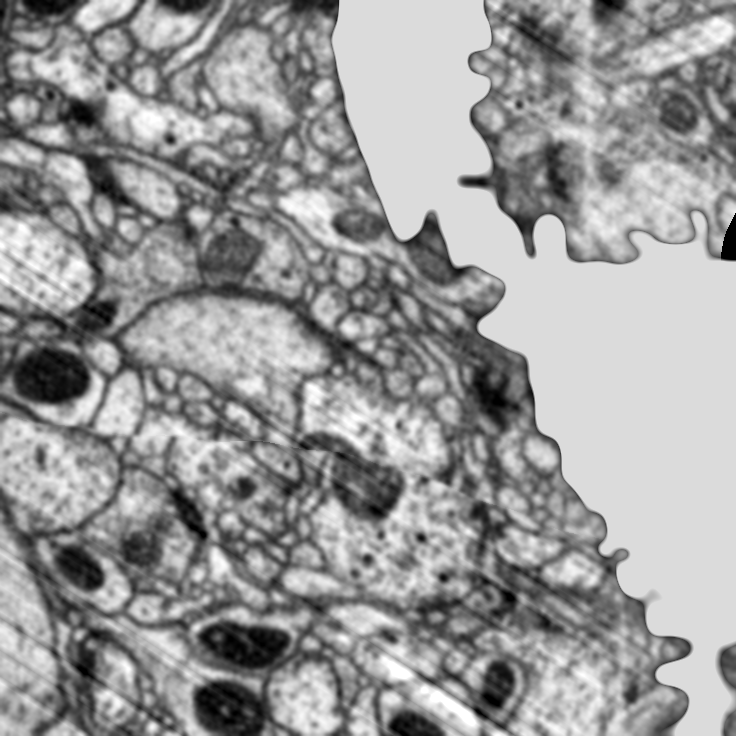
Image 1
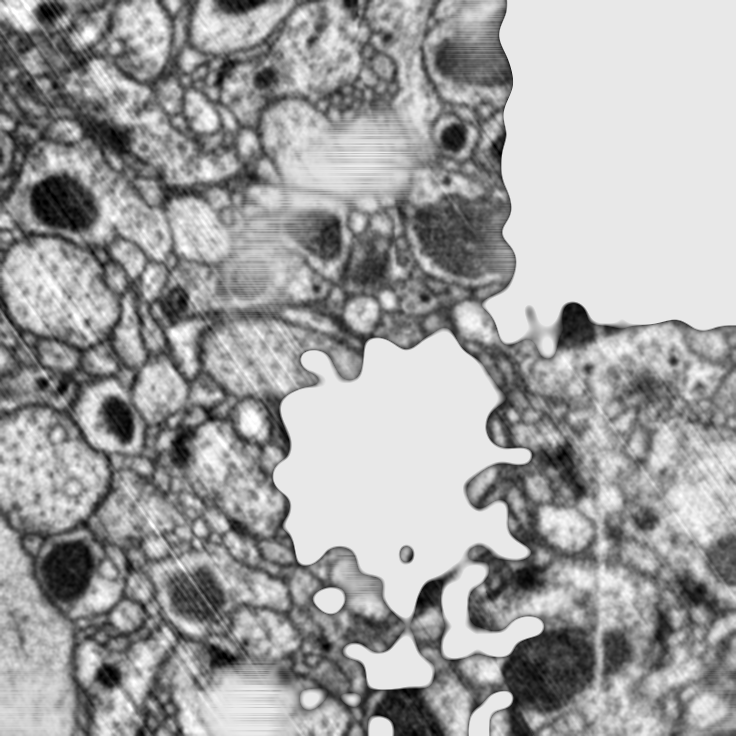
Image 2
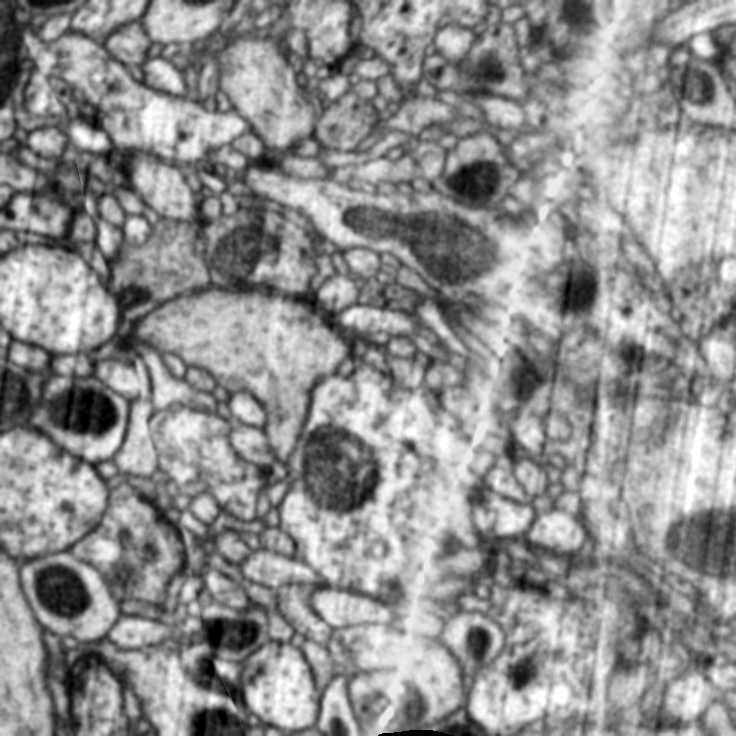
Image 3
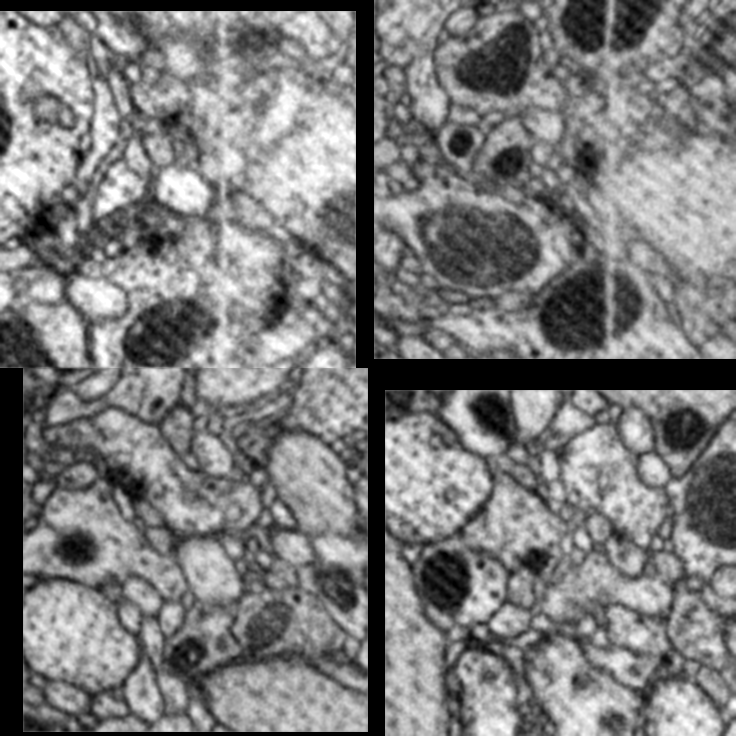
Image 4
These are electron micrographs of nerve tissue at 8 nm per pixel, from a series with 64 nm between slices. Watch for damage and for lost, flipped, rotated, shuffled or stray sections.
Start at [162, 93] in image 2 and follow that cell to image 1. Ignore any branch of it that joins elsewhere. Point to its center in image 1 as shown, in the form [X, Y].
[113, 46]

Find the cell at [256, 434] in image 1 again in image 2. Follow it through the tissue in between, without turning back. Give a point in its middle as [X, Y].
[250, 417]

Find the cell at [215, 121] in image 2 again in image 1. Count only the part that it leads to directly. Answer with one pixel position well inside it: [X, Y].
[144, 79]

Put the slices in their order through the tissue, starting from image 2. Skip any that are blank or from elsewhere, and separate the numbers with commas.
2, 4, 3, 1

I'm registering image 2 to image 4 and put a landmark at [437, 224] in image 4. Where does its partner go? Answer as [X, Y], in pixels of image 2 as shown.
[427, 216]

